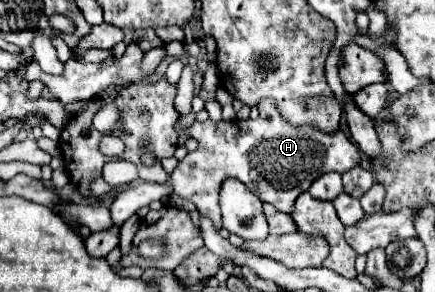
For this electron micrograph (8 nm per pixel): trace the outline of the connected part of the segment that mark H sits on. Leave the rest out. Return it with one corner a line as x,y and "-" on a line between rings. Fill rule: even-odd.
269,99
259,103
257,119
217,123
211,119
203,123
193,121
187,131
177,123
175,131
177,135
187,133
199,143
199,147
197,151
187,153
187,157
179,161
171,173
173,191
183,199
193,201
197,211
207,215
217,229
221,229
221,209
217,207
219,189
225,179
241,181
263,203
271,203
279,211
291,213
295,199
305,193
317,177
329,171
345,173
361,161
361,153
357,157
357,147
341,129
337,129
337,133
321,133
321,129
313,129
313,125
289,125
285,117
281,117
277,105

